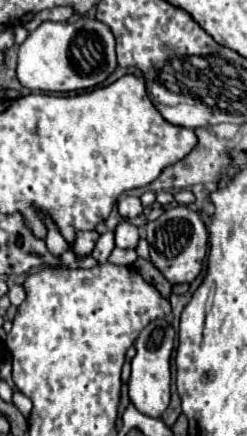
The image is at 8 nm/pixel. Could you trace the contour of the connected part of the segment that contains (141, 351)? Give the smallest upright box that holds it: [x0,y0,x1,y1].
[128,318,174,418]

